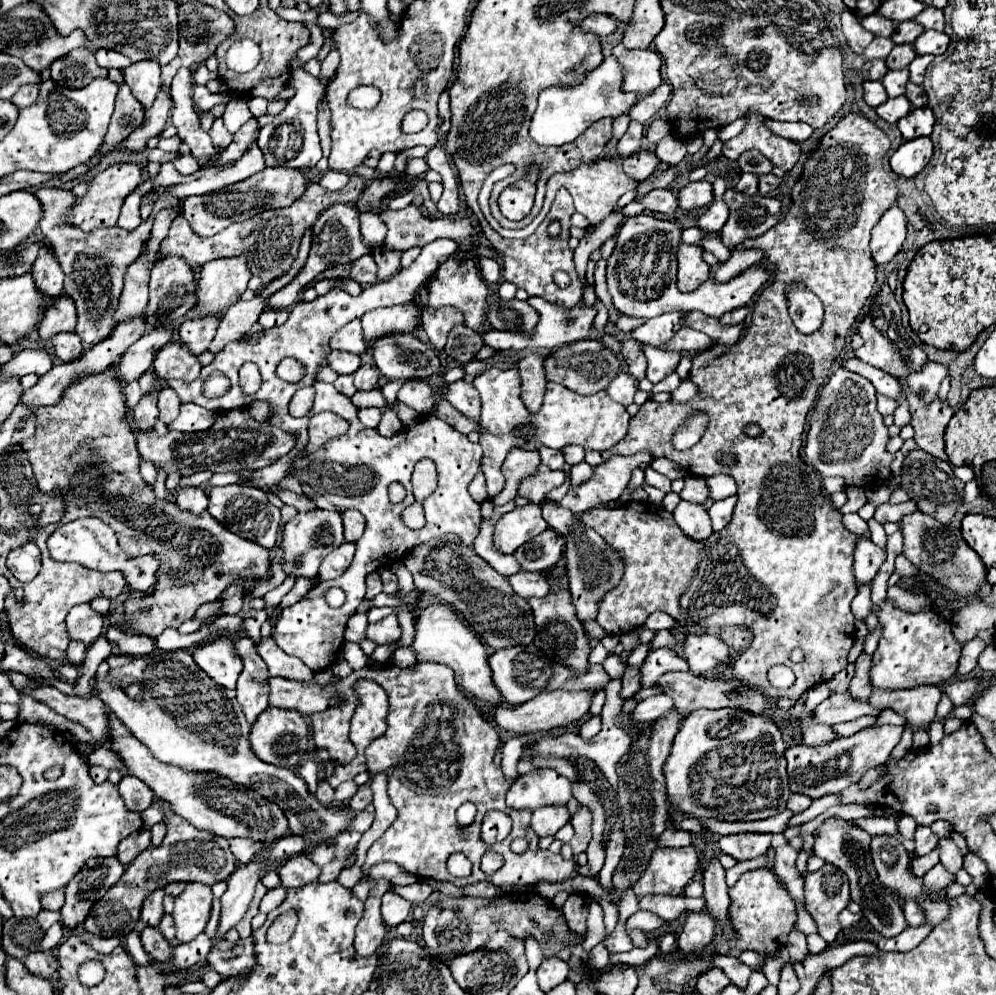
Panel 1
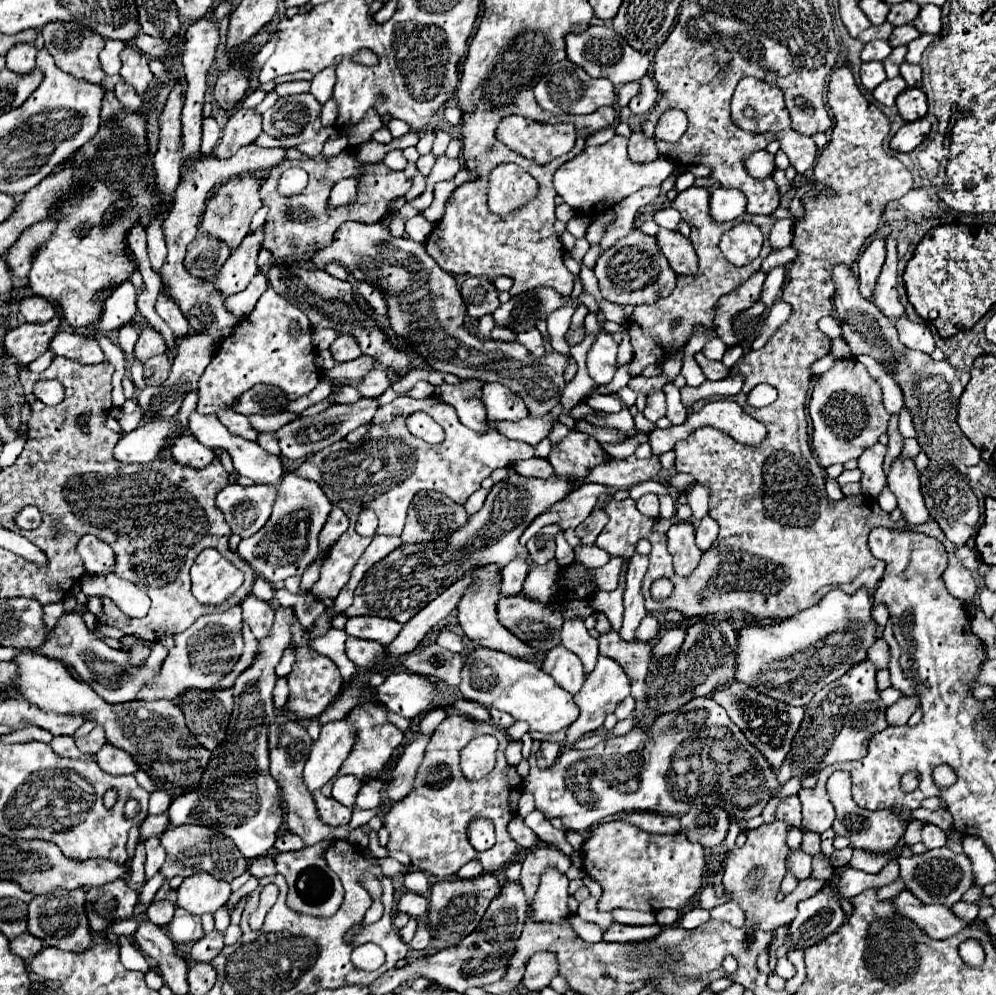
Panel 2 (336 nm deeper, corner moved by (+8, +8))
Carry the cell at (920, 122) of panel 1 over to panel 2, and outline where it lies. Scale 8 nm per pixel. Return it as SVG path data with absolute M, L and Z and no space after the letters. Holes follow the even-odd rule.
M905 89L897 97L897 109L905 121L917 121L927 113L927 97L921 89Z

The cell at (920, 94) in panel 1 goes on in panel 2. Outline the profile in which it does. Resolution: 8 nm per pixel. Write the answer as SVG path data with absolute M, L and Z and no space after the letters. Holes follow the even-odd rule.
M905 61L901 65L901 77L907 81L909 87L921 87L921 65L911 65Z

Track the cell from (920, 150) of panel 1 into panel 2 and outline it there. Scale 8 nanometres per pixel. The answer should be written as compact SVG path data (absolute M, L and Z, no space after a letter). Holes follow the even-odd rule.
M925 117L923 119L917 119L917 121L911 121L911 123L905 123L895 133L895 137L891 139L891 149L893 151L911 153L917 145L923 143L923 139L927 135L929 135L929 121Z

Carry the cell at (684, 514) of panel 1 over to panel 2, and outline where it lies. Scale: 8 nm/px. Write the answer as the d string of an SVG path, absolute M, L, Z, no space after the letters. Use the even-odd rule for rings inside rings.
M673 523L667 531L669 553L673 555L673 569L679 577L687 577L699 563L701 551L695 545L695 529L687 523Z

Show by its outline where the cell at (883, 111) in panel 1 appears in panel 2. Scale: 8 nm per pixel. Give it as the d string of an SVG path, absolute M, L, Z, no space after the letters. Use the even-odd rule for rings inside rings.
M897 75L895 79L885 79L885 81L883 81L875 91L873 91L873 97L875 97L879 103L883 103L883 105L893 107L897 95L903 93L905 89L907 89L905 79L903 79L901 75Z

